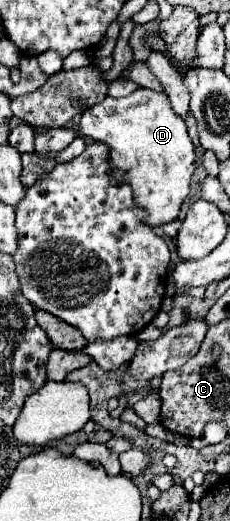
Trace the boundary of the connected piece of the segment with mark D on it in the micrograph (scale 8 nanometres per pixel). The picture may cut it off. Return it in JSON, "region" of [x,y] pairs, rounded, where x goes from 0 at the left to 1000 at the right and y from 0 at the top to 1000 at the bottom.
{"region":[[[609,167],[557,186],[522,186],[522,190],[461,186],[443,198],[365,213],[348,228],[348,255],[357,263],[452,274],[470,282],[470,317],[478,317],[487,347],[548,351],[574,359],[591,397],[635,405],[626,428],[643,428],[652,436],[696,436],[696,432],[765,424],[783,397],[826,370],[826,340],[852,324],[852,290],[817,263],[800,228],[783,228],[748,213],[739,194],[713,179],[678,179],[678,175]]]}

